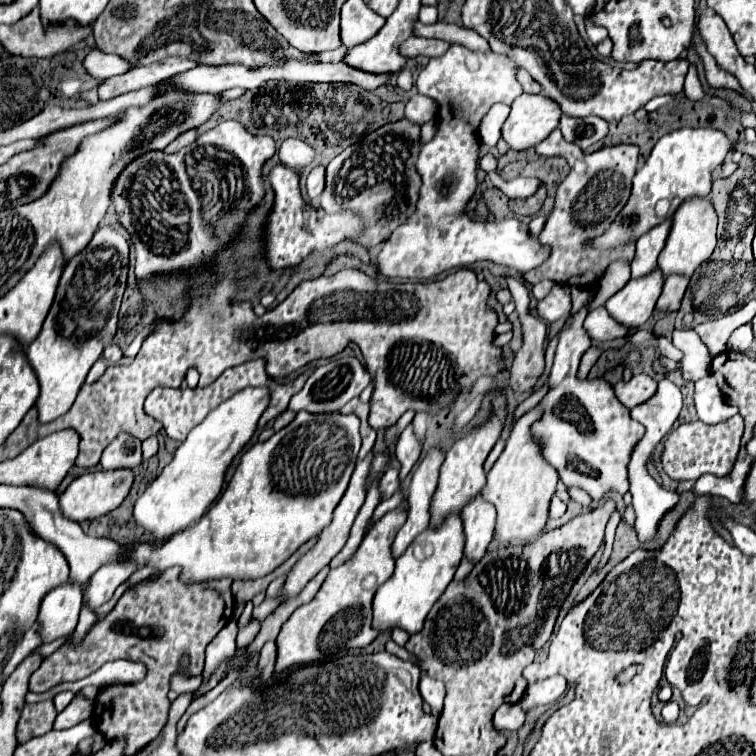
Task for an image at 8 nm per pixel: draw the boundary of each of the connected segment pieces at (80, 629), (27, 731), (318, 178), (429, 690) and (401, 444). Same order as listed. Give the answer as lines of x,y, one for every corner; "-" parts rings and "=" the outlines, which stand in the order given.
82,606
82,614
80,614
80,622
78,622
78,626
76,626
76,630
74,630
74,634
72,634
72,638
70,640
80,640
92,626
94,626
94,614
86,608
86,606
=
52,700
28,704
22,710
22,716
16,726
16,740
18,744
24,744
36,736
44,736
50,732
52,722
54,722
54,710
52,710
=
316,166
306,178
306,198
318,200
318,194
322,194
322,188
324,188
324,166
=
422,674
419,690
424,702
428,703
431,707
431,714
435,716
439,715
446,694
444,683
=
408,424
404,428
404,432
400,434
400,440
398,440
398,446
396,446
396,454
404,454
404,466
400,470
400,480
406,478
406,474
412,470
412,466
418,462
420,450
422,450
422,444
414,434
412,424

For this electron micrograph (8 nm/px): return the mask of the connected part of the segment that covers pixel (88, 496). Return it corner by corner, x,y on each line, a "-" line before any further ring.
98,470
98,472
88,472
76,480
70,482
70,486
60,494
60,504
62,504
62,512
74,520
74,522
82,522
82,520
94,520
98,516
104,516
108,512
112,512
114,508
118,508
124,498
128,496
130,488
134,482
134,474
132,470

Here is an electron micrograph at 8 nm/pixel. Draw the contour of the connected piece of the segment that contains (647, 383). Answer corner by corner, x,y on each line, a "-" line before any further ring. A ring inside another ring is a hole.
638,374
632,376
630,382
618,382
614,386
614,394
616,398
626,406
626,408
634,408
638,404
644,404
646,400
650,400
656,392
656,380
652,380
646,374

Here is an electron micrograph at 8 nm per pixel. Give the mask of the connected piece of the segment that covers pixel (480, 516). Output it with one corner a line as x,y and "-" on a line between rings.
478,494
474,500
462,508
462,520
464,520
464,534
466,534
466,548
464,556
470,560
480,560
486,554
488,544
494,538
494,526
496,526
496,508
482,500

